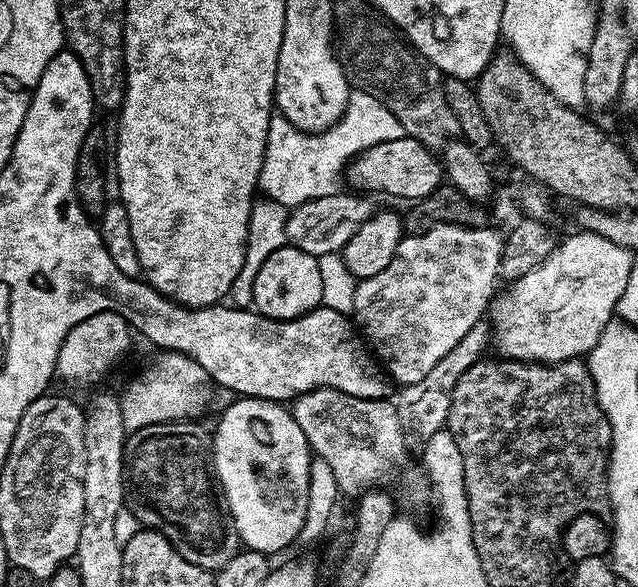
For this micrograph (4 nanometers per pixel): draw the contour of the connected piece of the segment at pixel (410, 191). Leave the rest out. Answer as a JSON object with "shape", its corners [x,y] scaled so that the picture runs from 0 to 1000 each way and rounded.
{"shape":[[[632,233],[621,240],[602,240],[596,247],[583,247],[583,254],[566,257],[560,267],[544,276],[539,305],[544,313],[550,312],[552,317],[561,319],[555,322],[567,329],[586,329],[580,325],[594,325],[599,332],[619,332],[624,339],[660,342],[671,337],[683,320],[694,317],[696,293],[688,266],[682,262],[676,252],[658,247],[658,240],[652,240],[650,237]]]}

